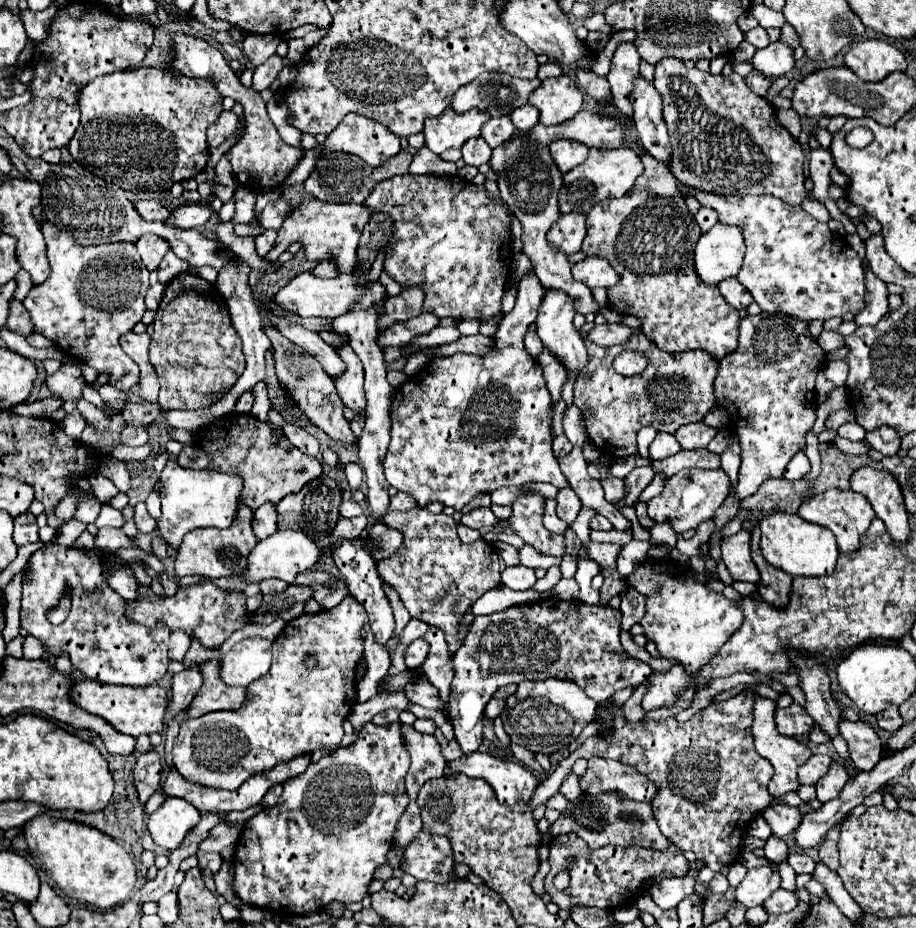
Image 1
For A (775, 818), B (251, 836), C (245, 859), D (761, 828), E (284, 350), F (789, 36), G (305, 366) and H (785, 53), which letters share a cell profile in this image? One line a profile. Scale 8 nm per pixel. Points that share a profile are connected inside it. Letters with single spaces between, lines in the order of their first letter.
A
B C
D
E G
F
H

